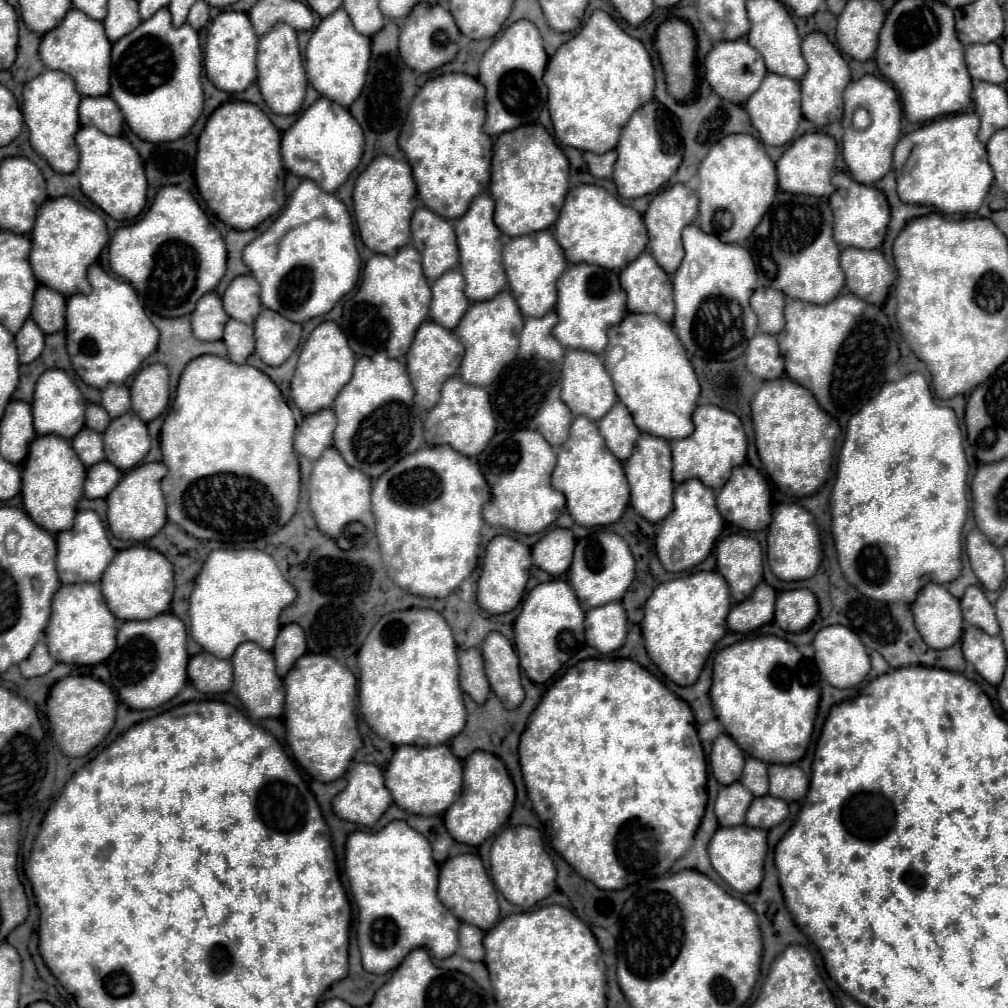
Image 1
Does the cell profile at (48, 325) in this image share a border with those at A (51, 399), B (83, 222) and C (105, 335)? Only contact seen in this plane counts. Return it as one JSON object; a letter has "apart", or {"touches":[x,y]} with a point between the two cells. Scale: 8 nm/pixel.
{"A":"apart","B":{"touches":[52,289]},"C":{"touches":[65,313]}}

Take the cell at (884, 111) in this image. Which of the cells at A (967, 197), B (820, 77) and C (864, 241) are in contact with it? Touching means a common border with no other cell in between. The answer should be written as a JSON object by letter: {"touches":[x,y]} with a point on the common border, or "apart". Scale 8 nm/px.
{"A":{"touches":[893,152]},"B":{"touches":[844,88]},"C":{"touches":[857,181]}}

